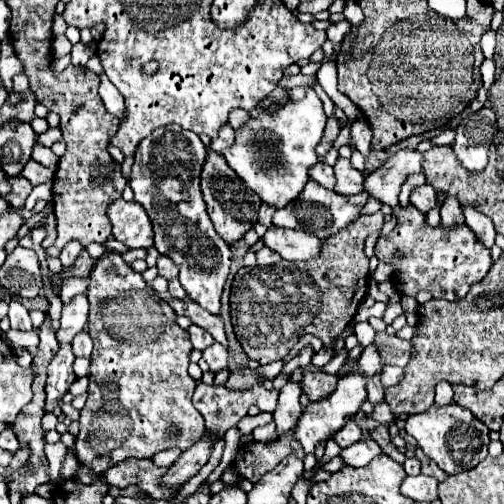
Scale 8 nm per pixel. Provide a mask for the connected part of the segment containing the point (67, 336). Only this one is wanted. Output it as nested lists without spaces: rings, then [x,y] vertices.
[[[76,295],[68,305],[62,307],[62,327],[56,331],[56,337],[60,343],[70,343],[76,333],[84,331],[88,321],[88,301],[86,295]]]

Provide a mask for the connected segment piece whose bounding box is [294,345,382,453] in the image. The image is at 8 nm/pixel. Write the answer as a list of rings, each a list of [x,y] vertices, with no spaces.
[[[370,345],[364,349],[364,353],[360,355],[360,369],[352,375],[346,375],[344,379],[338,381],[338,387],[336,391],[328,397],[328,399],[322,399],[318,403],[310,403],[308,405],[308,411],[302,413],[302,417],[298,419],[296,427],[294,427],[294,433],[296,433],[296,439],[302,443],[304,451],[306,453],[314,453],[314,447],[326,439],[328,435],[334,435],[350,415],[356,415],[360,405],[364,403],[366,399],[366,381],[368,377],[372,377],[374,373],[382,371],[382,363],[380,363],[380,355],[376,351],[376,345]]]

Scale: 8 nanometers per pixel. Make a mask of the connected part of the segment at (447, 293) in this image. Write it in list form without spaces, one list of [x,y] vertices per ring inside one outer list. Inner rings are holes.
[[[408,205],[408,207],[394,207],[392,213],[396,215],[396,227],[388,233],[382,235],[374,247],[374,253],[378,257],[380,263],[390,263],[392,265],[392,283],[398,289],[398,293],[402,295],[416,295],[418,291],[430,291],[434,295],[434,299],[446,299],[446,301],[458,301],[464,299],[468,289],[484,279],[484,275],[490,271],[492,267],[492,257],[490,257],[490,249],[484,249],[484,245],[480,245],[480,241],[476,241],[476,235],[472,233],[472,229],[468,229],[468,225],[460,225],[460,227],[452,227],[452,229],[444,229],[442,225],[438,227],[430,227],[426,213],[420,213],[416,207]]]

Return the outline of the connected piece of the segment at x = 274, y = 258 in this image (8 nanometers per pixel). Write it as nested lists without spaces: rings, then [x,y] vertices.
[[[262,247],[262,249],[256,253],[256,265],[258,265],[258,267],[270,267],[270,265],[276,265],[276,263],[280,263],[280,261],[282,261],[280,255],[274,253],[274,251],[270,251],[270,249],[266,249],[266,247]]]

